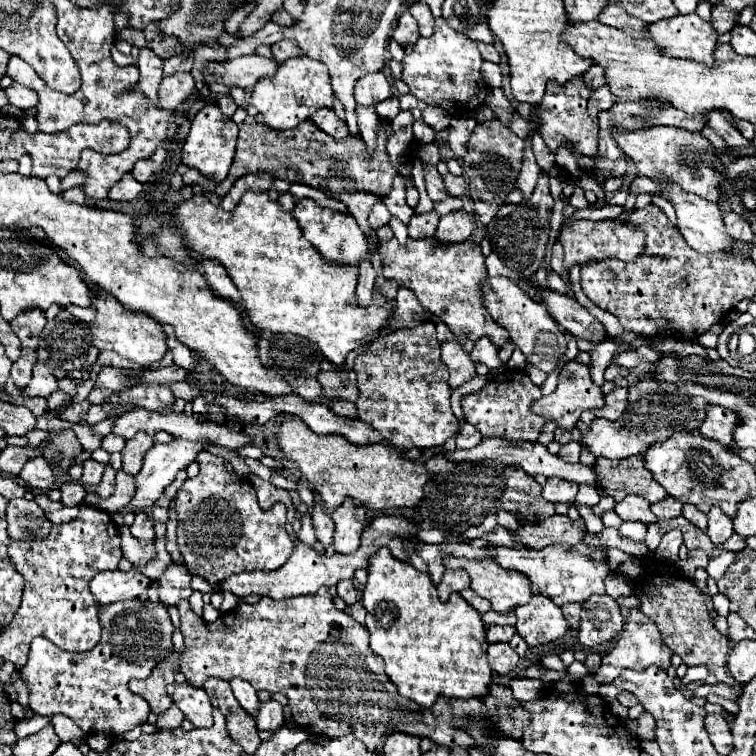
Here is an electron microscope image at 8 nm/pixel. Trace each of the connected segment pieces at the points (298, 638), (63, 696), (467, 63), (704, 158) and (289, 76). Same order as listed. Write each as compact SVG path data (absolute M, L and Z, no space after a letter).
M321 588L315 596L279 602L261 598L261 602L255 606L239 604L215 622L207 622L201 616L193 614L187 600L179 600L177 608L181 614L181 632L185 638L185 646L179 654L179 670L185 674L191 686L201 686L207 678L241 678L247 680L255 690L282 692L289 698L293 722L299 728L313 734L329 734L333 738L353 734L371 752L375 748L381 748L391 732L407 732L421 738L425 736L435 744L447 748L471 746L471 736L467 736L467 732L455 732L455 728L451 728L451 706L447 698L441 696L431 706L431 710L425 710L419 708L413 700L403 698L397 688L393 688L389 676L383 670L383 660L369 648L369 632L365 630L365 626L355 622L353 616L333 606L333 598L327 588Z
M107 604L99 610L99 620L103 622L101 642L89 652L63 652L55 648L50 640L42 636L32 640L27 663L21 668L21 678L29 688L29 708L39 716L65 714L69 716L83 732L87 734L107 734L121 736L127 730L133 730L137 724L147 722L150 713L148 702L141 696L131 693L129 680L147 678L155 664L173 652L171 632L173 624L167 614L167 606L163 604Z
M435 18L435 32L430 38L420 37L415 44L406 46L403 58L403 82L411 88L411 94L433 106L441 106L449 115L453 108L461 110L477 110L485 104L489 94L489 86L483 86L481 64L483 58L477 50L477 44L469 40L465 34L455 32L447 26L443 18Z
M659 126L643 132L615 132L613 138L617 140L619 148L635 162L639 176L647 176L655 180L655 176L659 178L661 174L661 178L667 176L667 180L681 186L683 192L693 192L711 202L719 200L721 196L719 182L723 176L717 172L721 170L721 164L717 160L715 146L701 132Z
M307 56L289 58L279 64L275 76L259 80L251 94L251 104L263 114L265 124L273 130L297 128L311 116L311 108L333 108L333 90L329 84L327 66Z

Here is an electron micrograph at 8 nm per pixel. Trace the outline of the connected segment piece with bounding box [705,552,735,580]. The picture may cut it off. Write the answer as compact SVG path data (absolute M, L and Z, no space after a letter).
M723 552L721 556L715 556L715 558L709 558L709 564L707 564L707 574L715 580L721 578L721 574L727 570L729 562L735 560L735 552Z

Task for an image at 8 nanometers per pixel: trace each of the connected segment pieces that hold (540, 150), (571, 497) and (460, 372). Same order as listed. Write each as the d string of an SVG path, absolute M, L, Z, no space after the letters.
M535 132L533 134L533 154L535 154L535 158L537 158L537 164L539 164L539 168L543 168L545 172L549 172L553 166L555 166L555 156L547 150L547 146L545 146L545 142L543 142L543 138Z
M547 478L547 484L543 488L543 498L547 502L565 502L573 504L577 494L577 484L571 484L569 480L559 480L559 478Z
M445 342L441 346L441 358L449 368L449 386L459 388L463 382L473 380L475 374L475 364L471 362L469 354L461 348L459 342Z

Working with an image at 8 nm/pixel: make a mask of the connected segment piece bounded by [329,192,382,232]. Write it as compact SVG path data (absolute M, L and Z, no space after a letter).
M353 192L353 194L341 194L341 196L329 194L329 198L343 202L347 206L349 214L357 220L357 224L359 224L361 230L373 232L369 228L368 214L377 202L382 201L380 196L369 194L369 192Z

